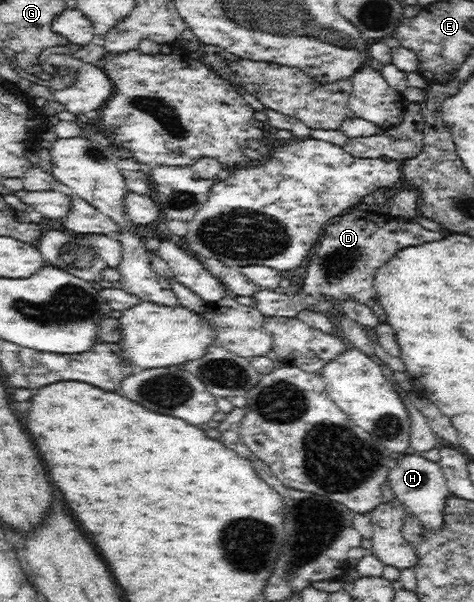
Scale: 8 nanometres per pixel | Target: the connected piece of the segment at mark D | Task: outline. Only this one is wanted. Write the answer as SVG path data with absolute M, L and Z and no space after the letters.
M369 205L355 206L331 222L320 236L318 246L306 268L301 289L294 294L275 292L261 288L253 298L263 316L297 317L307 308L328 305L329 300L358 300L369 307L380 322L387 322L387 316L377 300L374 280L376 271L396 252L408 246L420 245L431 240L441 240L441 231L431 231L419 224L418 216L399 220L390 213L380 213Z

